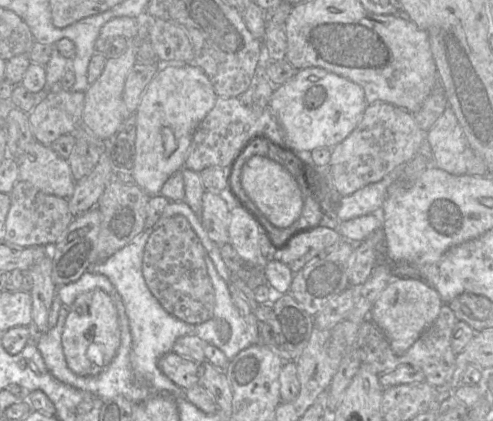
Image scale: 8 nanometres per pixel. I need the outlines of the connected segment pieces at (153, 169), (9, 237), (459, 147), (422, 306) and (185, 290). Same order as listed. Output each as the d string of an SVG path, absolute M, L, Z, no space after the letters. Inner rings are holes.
M160 63L160 69L145 89L136 116L135 184L150 196L160 194L170 176L184 168L193 135L214 107L217 95L206 74L196 65L173 67Z
M19 179L9 195L11 198L11 205L6 219L4 234L4 241L7 243L12 243L21 247L49 246L52 248L74 219L74 216L68 208L68 199L44 193L29 182Z
M450 106L446 107L440 118L426 133L426 140L434 156L433 165L429 166L435 166L455 176L467 174L464 158L466 139Z
M393 278L375 301L369 318L386 336L395 355L403 355L435 322L443 304L437 291L426 281Z
M182 215L171 217L147 240L143 276L151 293L172 316L189 324L201 324L213 317L214 289L205 262L205 248Z

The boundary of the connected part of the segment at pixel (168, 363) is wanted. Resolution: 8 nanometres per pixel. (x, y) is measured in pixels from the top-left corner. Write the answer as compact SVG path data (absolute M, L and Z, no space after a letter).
M169 352L158 361L161 372L183 389L191 388L199 383L200 364L174 352Z

